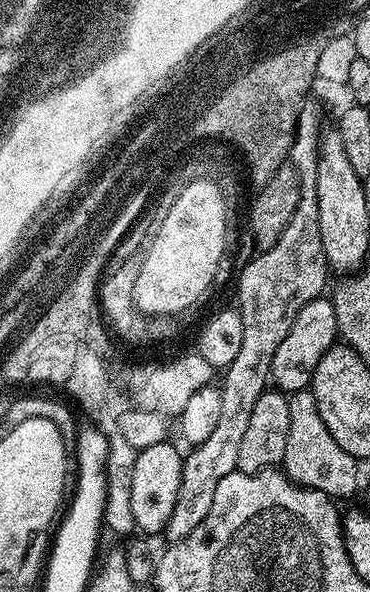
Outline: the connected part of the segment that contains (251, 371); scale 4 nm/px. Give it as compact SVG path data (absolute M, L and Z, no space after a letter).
M305 172L301 174L301 195L299 204L295 206L295 216L291 216L287 228L283 228L283 236L275 240L271 249L262 250L250 259L236 275L236 305L243 320L243 345L239 347L239 356L235 356L235 360L224 367L225 379L219 382L222 404L215 432L203 443L192 447L190 454L184 455L179 496L175 496L175 509L163 531L166 543L174 544L191 536L191 532L195 532L195 528L207 520L207 512L211 512L211 503L215 501L215 488L219 488L219 480L236 470L239 464L239 447L243 435L247 433L255 400L259 400L271 382L275 348L279 348L279 344L283 344L283 336L291 332L291 324L295 316L299 316L303 304L311 304L311 300L326 293L325 281L329 277L331 271L323 252L323 236L319 232L317 176L316 173Z

